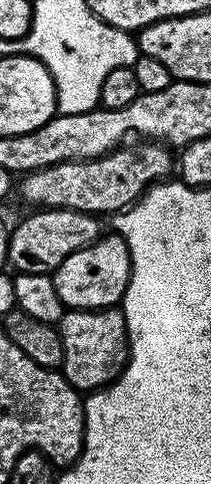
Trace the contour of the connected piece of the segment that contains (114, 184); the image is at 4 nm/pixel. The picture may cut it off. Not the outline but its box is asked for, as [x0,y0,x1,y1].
[19,143,175,215]

